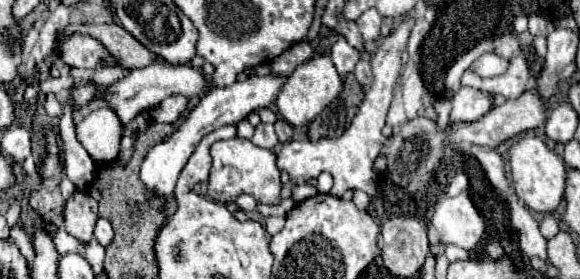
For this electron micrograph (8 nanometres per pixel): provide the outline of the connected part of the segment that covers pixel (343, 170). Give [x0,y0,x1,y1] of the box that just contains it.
[278,16,414,197]

